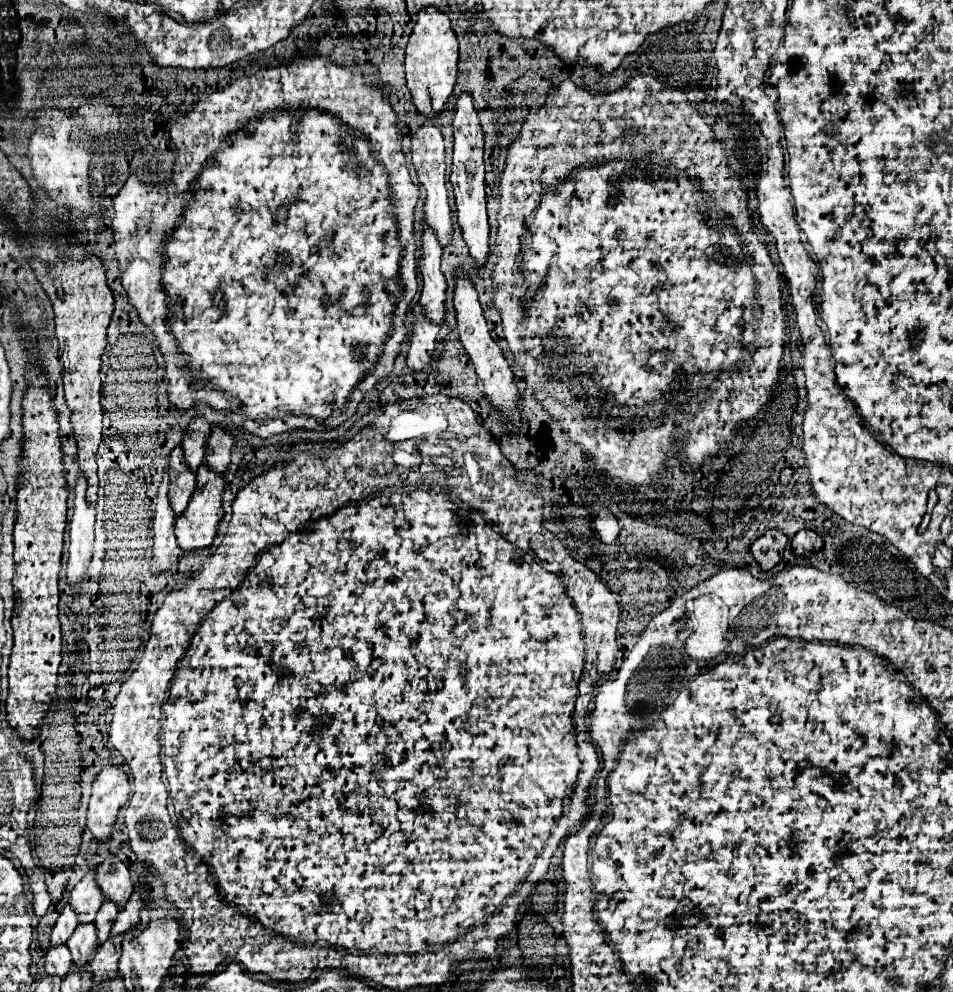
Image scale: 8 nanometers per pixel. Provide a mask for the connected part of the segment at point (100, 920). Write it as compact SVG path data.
M105 900L97 912L97 918L95 918L95 926L97 926L97 936L99 936L99 942L105 942L111 934L111 926L113 926L113 920L117 916L117 904L111 904L111 900Z

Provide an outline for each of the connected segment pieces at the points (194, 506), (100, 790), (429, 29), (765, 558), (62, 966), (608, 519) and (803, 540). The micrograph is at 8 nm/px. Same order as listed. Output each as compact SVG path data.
M201 464L197 468L197 486L191 496L191 504L187 506L183 516L179 516L175 522L175 536L183 550L199 550L213 542L215 528L225 514L223 506L221 506L223 488L225 488L225 476L219 476L219 472L211 472L211 468L207 468L207 464Z
M103 766L93 782L93 792L87 812L87 828L97 840L107 840L111 826L117 820L117 812L129 798L129 782L125 772L117 766Z
M435 6L421 8L417 14L415 28L409 36L407 54L405 54L407 88L419 112L427 116L435 116L443 110L457 80L457 60L459 60L457 38L455 38L455 32L451 30L447 14Z
M767 530L763 536L759 536L753 542L751 554L759 562L761 570L765 570L765 572L771 570L783 558L783 550L785 550L787 542L789 542L789 538L781 530Z
M61 944L59 948L51 948L47 950L45 956L45 972L47 974L57 974L57 976L65 976L71 968L71 952L67 948L67 944Z
M603 508L595 518L593 518L593 526L597 532L597 538L601 542L613 542L619 534L617 528L617 518L613 516L613 512L609 508Z
M799 530L791 538L791 548L797 556L803 556L803 554L821 550L823 548L823 538L815 530Z

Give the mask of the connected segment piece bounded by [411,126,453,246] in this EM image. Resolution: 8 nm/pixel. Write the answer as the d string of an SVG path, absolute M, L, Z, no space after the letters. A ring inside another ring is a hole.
M421 126L413 134L411 140L411 156L413 166L417 170L417 178L423 184L427 198L425 198L425 222L437 232L439 244L447 246L451 240L451 210L447 204L447 180L445 180L445 152L443 152L443 134L437 126Z

